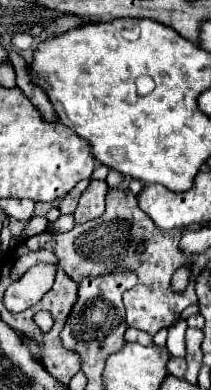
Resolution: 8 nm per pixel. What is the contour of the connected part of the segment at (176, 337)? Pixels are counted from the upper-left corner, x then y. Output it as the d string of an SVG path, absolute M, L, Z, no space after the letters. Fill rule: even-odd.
M185 321L176 322L168 328L167 348L175 357L184 358L186 356L185 331L187 323Z

